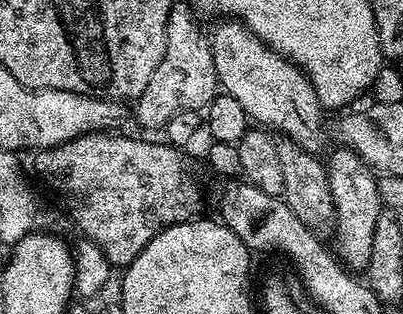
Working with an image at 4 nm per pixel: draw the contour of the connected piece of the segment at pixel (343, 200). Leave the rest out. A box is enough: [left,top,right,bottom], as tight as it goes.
[326,148,382,271]

